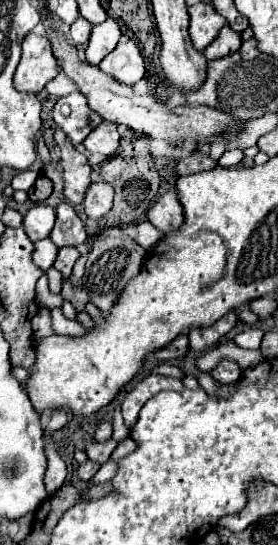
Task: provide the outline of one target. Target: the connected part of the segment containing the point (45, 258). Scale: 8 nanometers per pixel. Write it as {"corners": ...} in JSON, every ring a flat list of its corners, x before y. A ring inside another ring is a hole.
{"corners":[[44,238,44,240,38,240,34,244,34,254,32,254,32,262,40,268,40,270,50,270,54,260,56,260,56,254,58,254,58,248,54,246,54,242,50,242,50,238]]}

